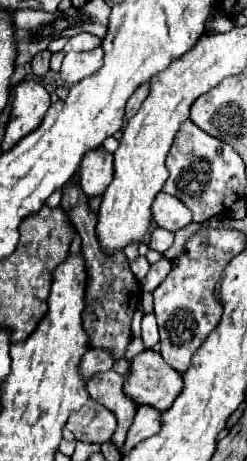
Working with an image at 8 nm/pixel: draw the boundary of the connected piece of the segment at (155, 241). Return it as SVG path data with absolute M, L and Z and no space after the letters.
M156 227L156 229L150 233L150 243L148 243L148 247L154 249L154 251L158 251L158 253L164 253L166 249L170 249L172 243L174 243L174 233Z

